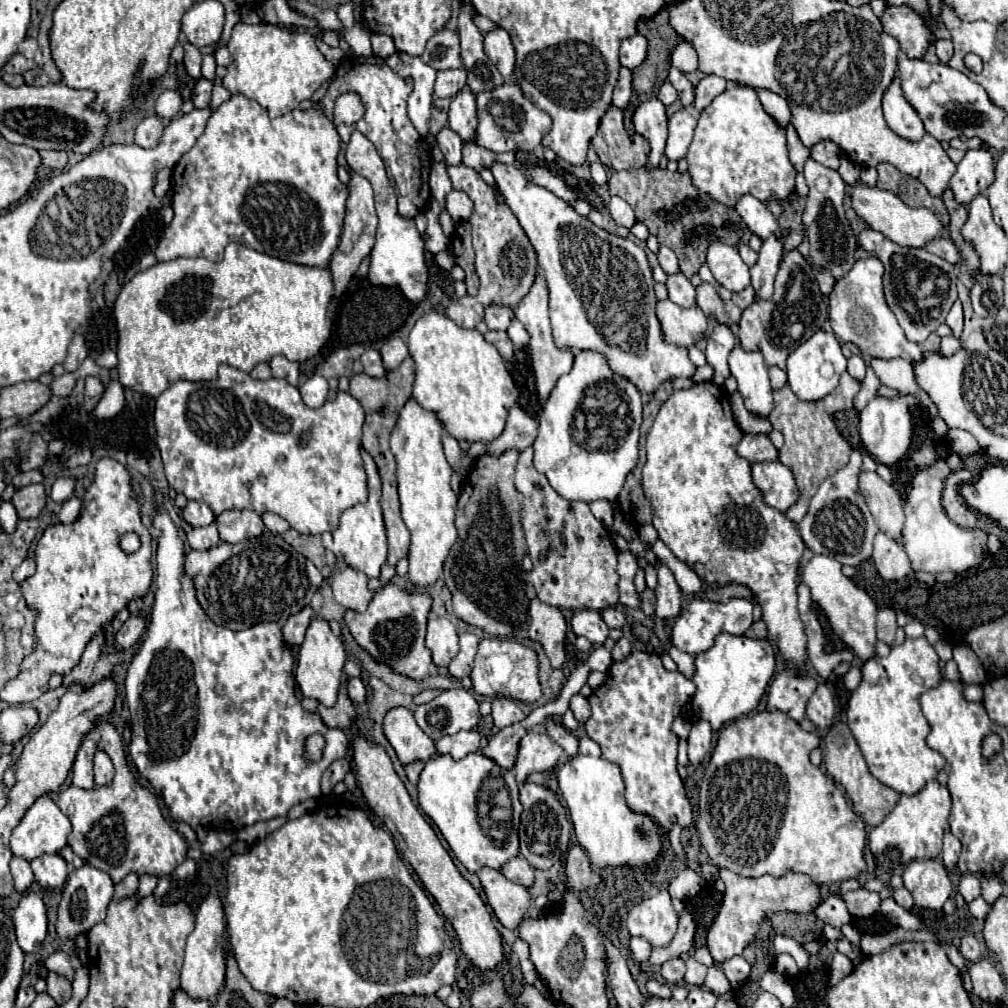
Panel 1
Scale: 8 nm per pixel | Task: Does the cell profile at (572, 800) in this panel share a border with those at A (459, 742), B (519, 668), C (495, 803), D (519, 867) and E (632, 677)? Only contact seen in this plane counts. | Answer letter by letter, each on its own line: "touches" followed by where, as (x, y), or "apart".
A: apart
B: apart
C: apart
D: apart
E: touches (624, 796)

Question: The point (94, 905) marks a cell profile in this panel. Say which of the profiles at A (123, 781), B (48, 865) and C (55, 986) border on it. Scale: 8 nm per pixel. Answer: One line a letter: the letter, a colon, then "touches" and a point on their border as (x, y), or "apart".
A: touches (101, 870)
B: touches (67, 878)
C: apart

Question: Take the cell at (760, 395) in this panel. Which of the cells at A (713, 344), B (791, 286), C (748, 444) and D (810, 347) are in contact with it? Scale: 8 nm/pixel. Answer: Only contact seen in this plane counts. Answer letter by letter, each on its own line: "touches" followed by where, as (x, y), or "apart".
A: touches (727, 361)
B: touches (756, 351)
C: apart
D: apart

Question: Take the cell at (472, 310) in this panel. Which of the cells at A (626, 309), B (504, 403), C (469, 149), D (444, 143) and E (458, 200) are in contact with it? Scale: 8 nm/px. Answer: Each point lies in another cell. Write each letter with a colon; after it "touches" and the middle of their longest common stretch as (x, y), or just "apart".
A: touches (524, 233)
B: touches (456, 323)
C: touches (471, 167)
D: touches (455, 165)
E: touches (468, 197)

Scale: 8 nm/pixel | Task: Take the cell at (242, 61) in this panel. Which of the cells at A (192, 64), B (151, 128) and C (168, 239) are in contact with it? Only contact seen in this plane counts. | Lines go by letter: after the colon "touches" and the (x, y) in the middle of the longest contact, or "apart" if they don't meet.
A: apart
B: apart
C: touches (262, 107)

